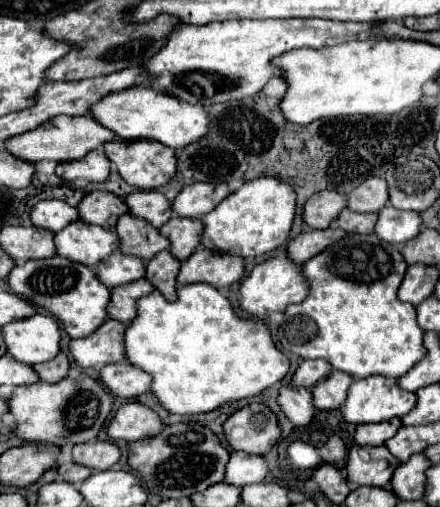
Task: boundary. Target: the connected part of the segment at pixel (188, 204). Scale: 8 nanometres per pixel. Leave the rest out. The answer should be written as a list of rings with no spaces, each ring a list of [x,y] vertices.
[[[192,184],[182,188],[176,198],[170,202],[172,212],[176,216],[186,218],[202,218],[208,214],[218,202],[222,202],[228,196],[228,188],[224,184]]]

